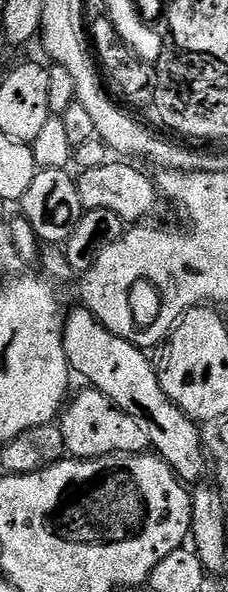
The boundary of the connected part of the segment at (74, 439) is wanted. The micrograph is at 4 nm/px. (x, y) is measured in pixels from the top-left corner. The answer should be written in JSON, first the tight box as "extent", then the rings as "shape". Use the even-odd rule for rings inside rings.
{"extent":[57,387,151,460],"shape":[[[84,387],[84,392],[79,392],[75,397],[70,397],[69,403],[62,409],[61,415],[58,417],[57,423],[61,434],[63,435],[63,446],[68,457],[77,460],[92,460],[93,458],[101,458],[102,456],[117,456],[120,452],[137,452],[146,453],[151,448],[148,436],[143,433],[141,425],[133,422],[133,418],[129,418],[129,414],[125,414],[125,410],[121,410],[112,402],[108,396],[101,394],[95,388]]]}

